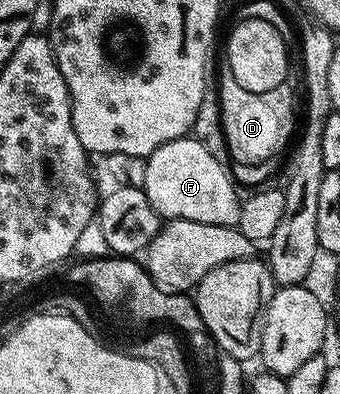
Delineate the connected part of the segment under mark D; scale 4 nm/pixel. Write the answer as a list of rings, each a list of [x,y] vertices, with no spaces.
[[[225,68],[219,69],[218,78],[220,124],[224,127],[224,140],[228,143],[229,154],[236,160],[249,160],[252,164],[260,164],[263,160],[270,159],[275,152],[282,151],[284,147],[287,149],[293,139],[292,127],[296,124],[296,108],[292,105],[291,87],[285,83],[266,90],[252,90],[250,96],[234,84],[230,72]]]

